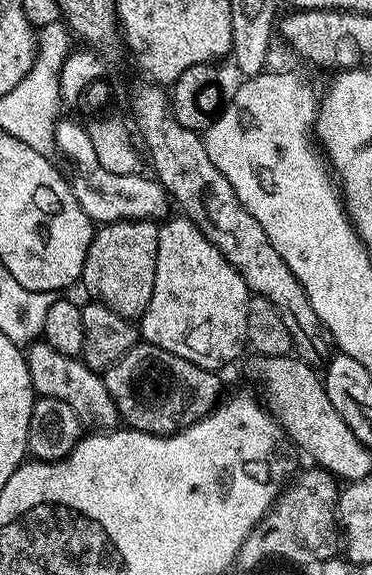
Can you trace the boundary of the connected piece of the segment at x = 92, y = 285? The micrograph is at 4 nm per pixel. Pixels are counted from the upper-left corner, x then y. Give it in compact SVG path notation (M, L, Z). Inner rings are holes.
M133 218L131 222L108 222L99 225L94 231L94 239L88 248L88 256L84 256L84 268L80 286L90 293L93 301L112 308L120 316L131 320L141 319L148 308L148 300L152 300L152 288L156 288L156 256L158 255L159 223L145 218Z

